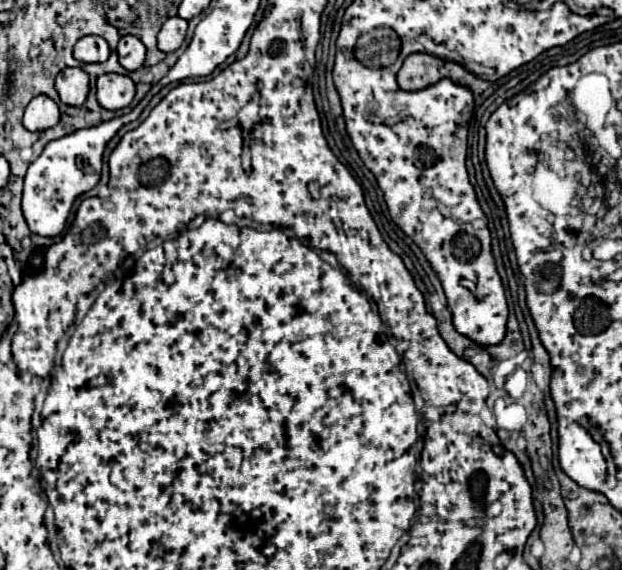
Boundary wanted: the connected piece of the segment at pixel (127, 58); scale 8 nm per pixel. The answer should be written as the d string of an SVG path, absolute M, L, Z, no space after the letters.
M133 35L121 37L117 53L119 53L119 63L127 71L139 69L143 65L143 61L145 61L145 45L137 37L133 37Z

